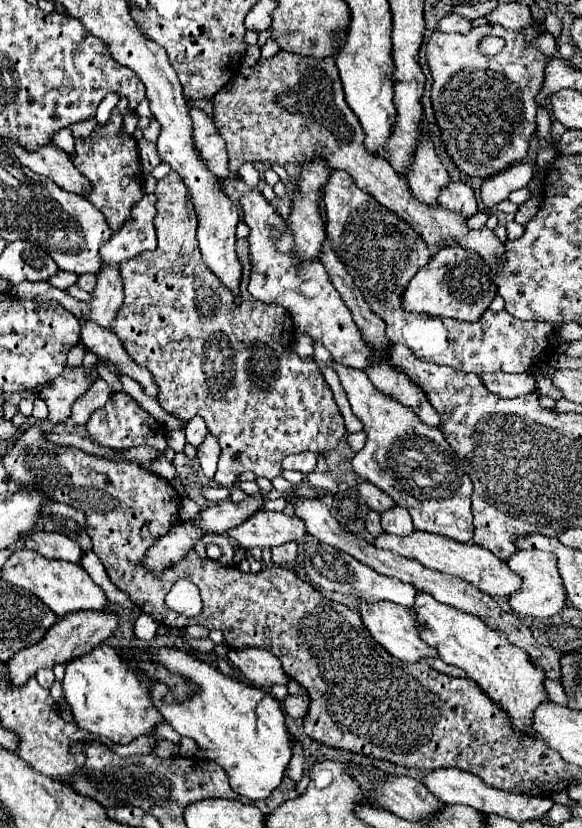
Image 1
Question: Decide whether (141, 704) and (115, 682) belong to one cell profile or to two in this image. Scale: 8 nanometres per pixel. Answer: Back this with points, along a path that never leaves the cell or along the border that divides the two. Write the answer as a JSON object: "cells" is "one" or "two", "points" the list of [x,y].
{"cells":"one","points":[[136,704]]}

